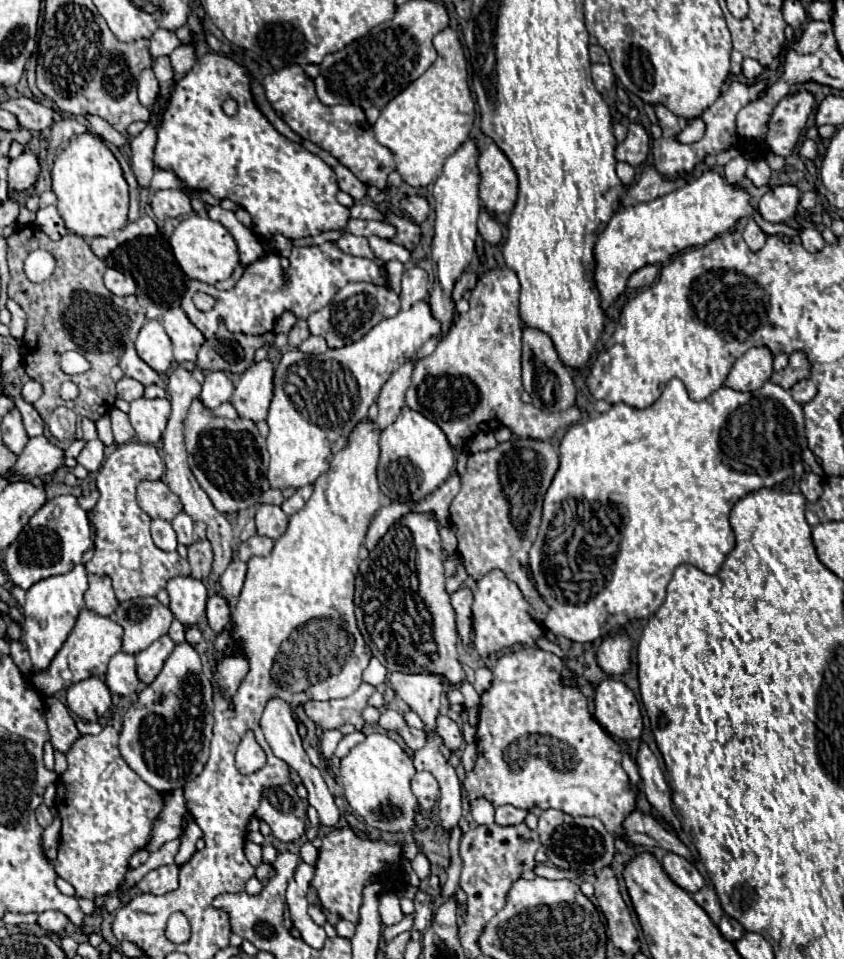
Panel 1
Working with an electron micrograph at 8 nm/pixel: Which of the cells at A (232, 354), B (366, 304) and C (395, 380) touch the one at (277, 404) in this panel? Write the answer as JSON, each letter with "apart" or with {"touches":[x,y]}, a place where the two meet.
{"A":"apart","B":{"touches":[366,333]},"C":{"touches":[390,376]}}

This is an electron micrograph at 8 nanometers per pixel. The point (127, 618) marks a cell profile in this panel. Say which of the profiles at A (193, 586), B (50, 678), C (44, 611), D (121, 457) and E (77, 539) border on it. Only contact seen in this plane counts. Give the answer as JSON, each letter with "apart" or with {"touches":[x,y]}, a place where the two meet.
{"A":{"touches":[172,611]},"B":{"touches":[122,630]},"C":"apart","D":{"touches":[138,597]},"E":"apart"}

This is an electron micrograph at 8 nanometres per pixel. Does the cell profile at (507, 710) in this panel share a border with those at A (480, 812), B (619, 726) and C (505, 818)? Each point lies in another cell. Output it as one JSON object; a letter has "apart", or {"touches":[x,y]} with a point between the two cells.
{"A":{"touches":[480,799]},"B":{"touches":[603,727]},"C":{"touches":[514,806]}}

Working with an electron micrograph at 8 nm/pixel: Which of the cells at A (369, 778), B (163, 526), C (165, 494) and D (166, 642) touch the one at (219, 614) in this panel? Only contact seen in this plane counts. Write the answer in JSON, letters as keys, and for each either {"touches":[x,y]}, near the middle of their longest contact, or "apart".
{"A":"apart","B":"apart","C":"apart","D":"apart"}

